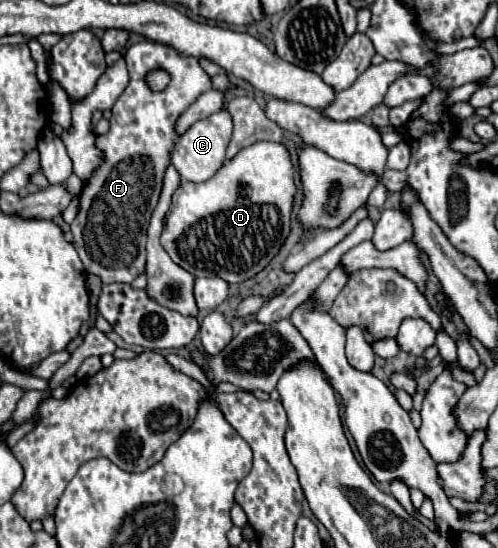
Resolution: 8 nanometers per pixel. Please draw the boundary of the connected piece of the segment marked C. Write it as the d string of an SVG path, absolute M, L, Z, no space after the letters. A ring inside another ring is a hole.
M219 111L207 119L193 123L177 139L175 149L171 153L171 163L177 169L181 181L201 183L201 181L207 181L209 177L213 177L213 173L217 173L217 169L225 163L225 149L231 141L231 133L233 133L233 121L227 111Z

